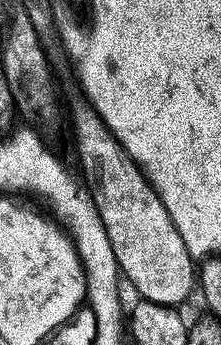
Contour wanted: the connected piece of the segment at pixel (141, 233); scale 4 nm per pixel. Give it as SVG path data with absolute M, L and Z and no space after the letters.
M89 104L82 105L71 114L71 122L75 125L75 146L79 149L86 189L103 221L115 264L122 277L131 281L142 301L183 308L191 293L197 290L196 259L192 258L189 248L185 248L177 224L173 224L165 204L142 170L123 151L123 145L111 135L99 114Z

